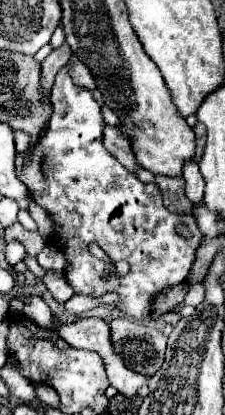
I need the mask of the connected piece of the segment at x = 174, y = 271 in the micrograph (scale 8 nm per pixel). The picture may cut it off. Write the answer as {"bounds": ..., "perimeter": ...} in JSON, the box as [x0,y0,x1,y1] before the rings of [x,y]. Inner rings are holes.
{"bounds":[19,66,203,320],"perimeter":[[[63,66],[57,74],[51,98],[53,116],[49,128],[35,146],[31,154],[33,160],[25,166],[19,180],[57,224],[53,246],[59,246],[67,256],[65,278],[75,294],[99,298],[107,292],[117,292],[121,296],[117,306],[125,310],[129,318],[141,320],[151,312],[151,300],[157,292],[185,282],[203,234],[199,234],[191,214],[173,214],[163,206],[157,184],[143,184],[105,152],[101,108],[91,90],[73,82],[69,66]],[[179,224],[191,230],[191,238],[177,234]],[[91,242],[97,242],[113,262],[127,260],[131,264],[129,274],[123,278],[113,274],[107,282],[101,280],[107,266],[89,252]]]}

